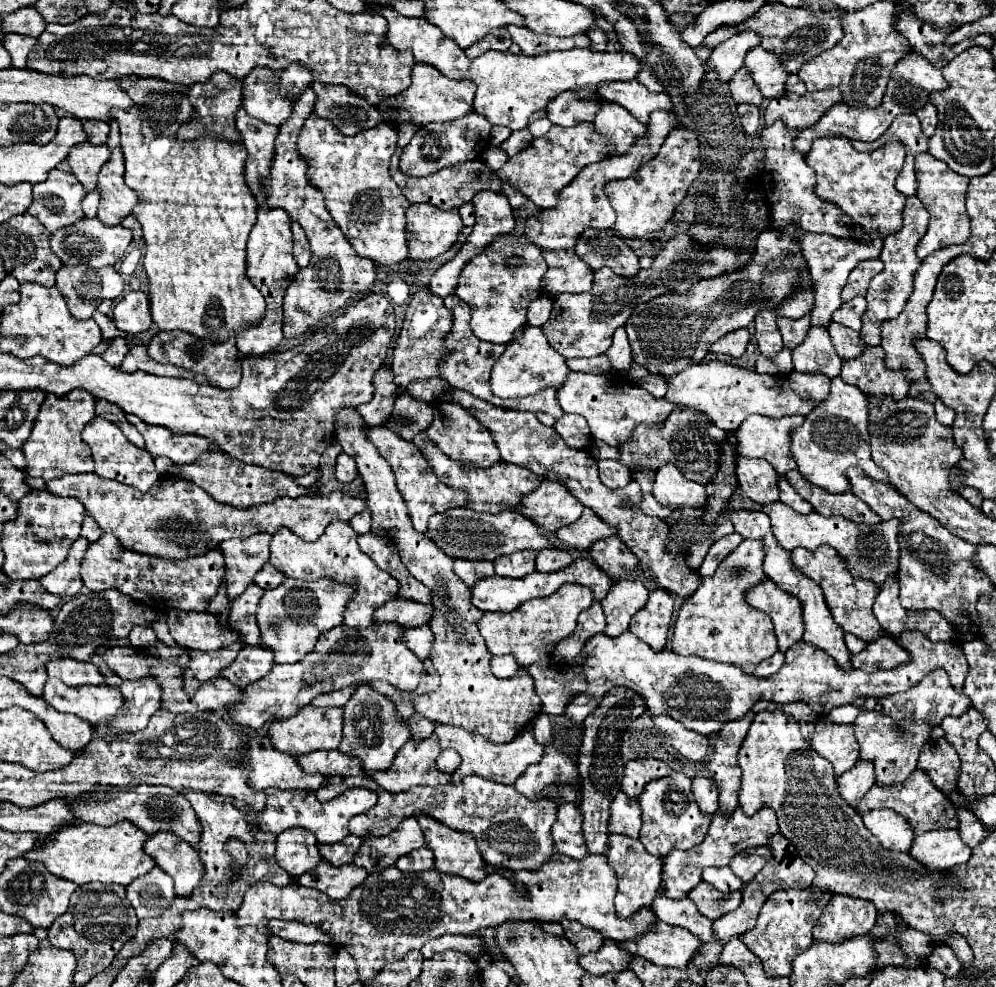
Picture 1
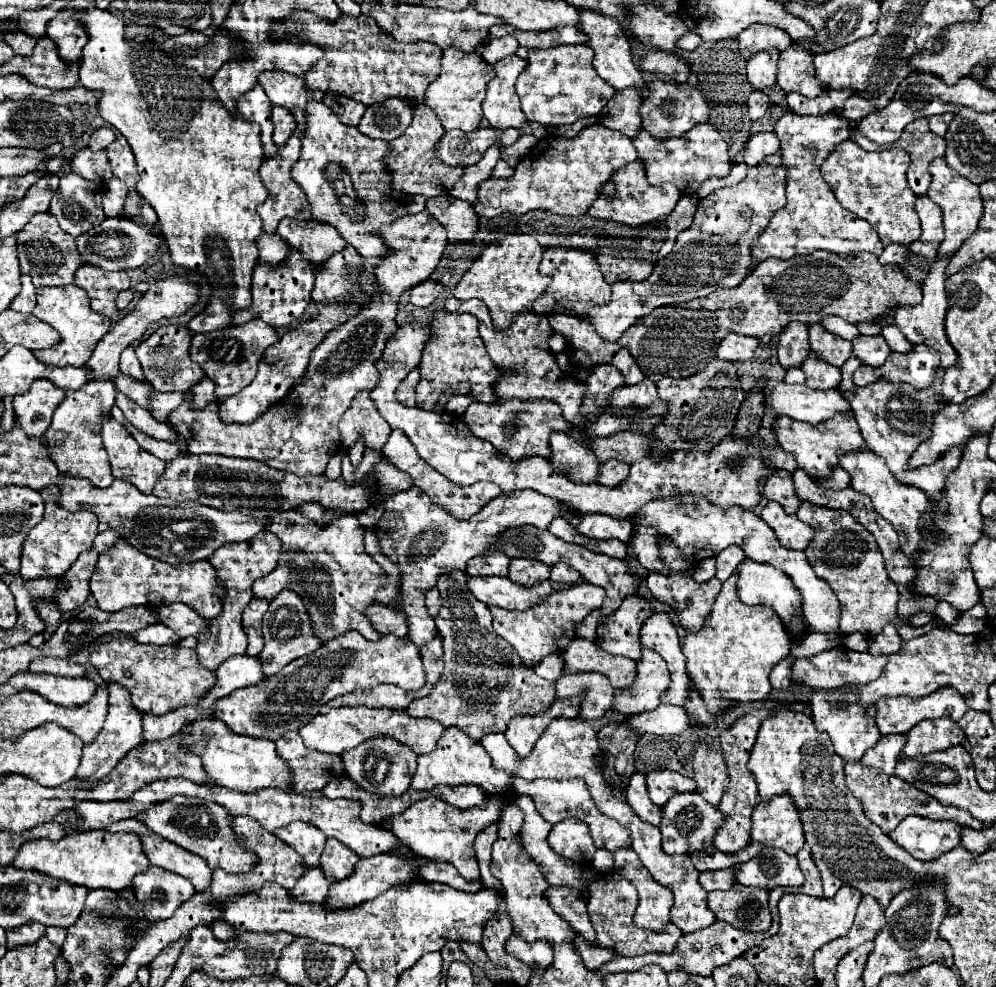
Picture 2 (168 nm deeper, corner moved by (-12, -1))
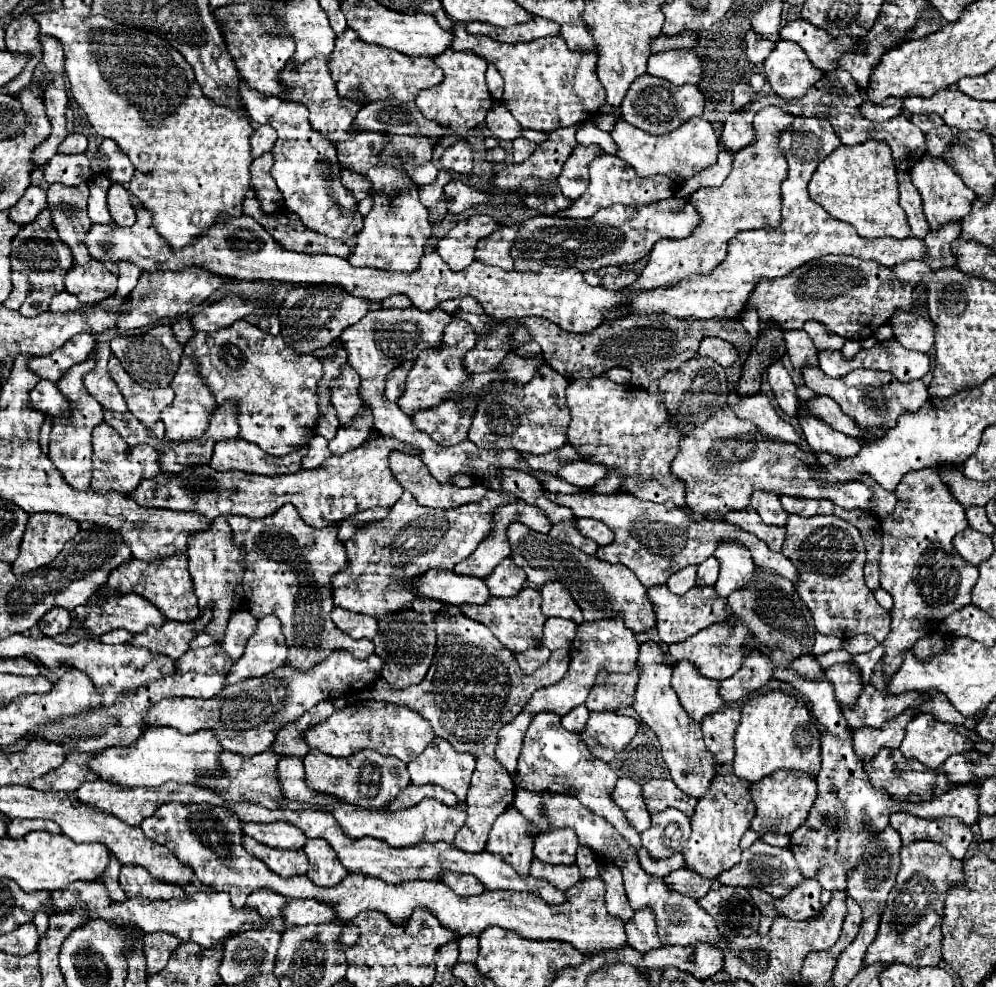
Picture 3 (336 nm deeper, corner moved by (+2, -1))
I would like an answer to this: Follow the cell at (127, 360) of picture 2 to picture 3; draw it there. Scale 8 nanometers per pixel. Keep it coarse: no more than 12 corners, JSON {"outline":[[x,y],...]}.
{"outline":[[109,359],[127,409],[145,425],[173,403],[173,389],[145,389]]}

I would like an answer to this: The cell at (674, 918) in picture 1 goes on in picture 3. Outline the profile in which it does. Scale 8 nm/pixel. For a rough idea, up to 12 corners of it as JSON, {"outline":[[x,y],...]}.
{"outline":[[555,713],[531,721],[517,789],[567,793],[635,847],[615,771]]}

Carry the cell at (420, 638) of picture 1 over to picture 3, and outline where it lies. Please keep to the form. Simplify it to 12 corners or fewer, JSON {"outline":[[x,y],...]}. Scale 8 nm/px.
{"outline":[[403,493],[343,543],[335,607],[383,617],[451,571],[509,493],[429,509]]}

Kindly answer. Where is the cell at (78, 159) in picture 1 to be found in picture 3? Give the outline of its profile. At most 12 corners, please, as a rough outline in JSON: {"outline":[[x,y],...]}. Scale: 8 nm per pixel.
{"outline":[[57,153],[45,167],[49,185],[89,181],[87,155]]}

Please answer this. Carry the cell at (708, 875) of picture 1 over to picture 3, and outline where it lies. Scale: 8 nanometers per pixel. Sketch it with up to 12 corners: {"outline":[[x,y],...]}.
{"outline":[[677,869],[665,885],[691,899],[705,897],[711,885],[705,877]]}

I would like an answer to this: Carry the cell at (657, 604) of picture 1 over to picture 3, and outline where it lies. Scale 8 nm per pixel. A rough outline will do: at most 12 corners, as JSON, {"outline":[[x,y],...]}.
{"outline":[[639,647],[633,709],[657,735],[673,783],[699,799],[715,777],[663,651]]}

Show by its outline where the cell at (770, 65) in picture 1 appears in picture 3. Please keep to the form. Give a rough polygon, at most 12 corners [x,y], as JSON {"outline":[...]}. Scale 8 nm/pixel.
{"outline":[[777,41],[765,77],[777,95],[803,97],[823,77],[797,43]]}

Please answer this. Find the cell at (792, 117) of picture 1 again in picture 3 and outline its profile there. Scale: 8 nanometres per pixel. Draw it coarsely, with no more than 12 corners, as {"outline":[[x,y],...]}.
{"outline":[[895,97],[861,109],[871,121],[889,121],[903,113],[903,101]]}

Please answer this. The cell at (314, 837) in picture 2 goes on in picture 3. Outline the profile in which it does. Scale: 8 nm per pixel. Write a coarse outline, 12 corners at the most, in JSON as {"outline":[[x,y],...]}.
{"outline":[[241,823],[245,835],[275,849],[301,849],[291,823]]}

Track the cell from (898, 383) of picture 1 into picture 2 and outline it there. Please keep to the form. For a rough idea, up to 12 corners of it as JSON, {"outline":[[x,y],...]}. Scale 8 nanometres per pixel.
{"outline":[[917,345],[891,353],[879,369],[861,365],[855,385],[879,379],[927,389],[935,379],[939,353]]}

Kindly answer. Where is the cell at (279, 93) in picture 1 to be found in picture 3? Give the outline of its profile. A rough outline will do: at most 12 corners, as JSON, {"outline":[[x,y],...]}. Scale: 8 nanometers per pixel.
{"outline":[[259,125],[251,137],[251,155],[271,151],[277,133],[271,125]]}

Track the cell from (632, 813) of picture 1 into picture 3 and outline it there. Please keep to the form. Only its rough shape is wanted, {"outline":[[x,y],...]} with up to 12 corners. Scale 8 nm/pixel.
{"outline":[[621,777],[611,799],[627,821],[643,833],[651,815],[641,785]]}

